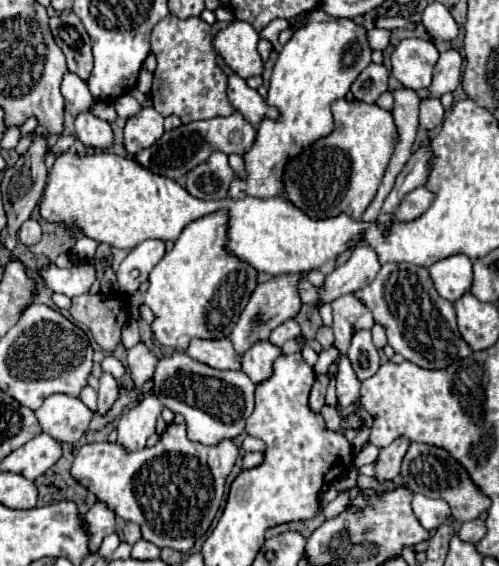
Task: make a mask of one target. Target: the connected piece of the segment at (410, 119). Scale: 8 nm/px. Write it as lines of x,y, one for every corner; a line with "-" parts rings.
397,88
397,90
393,90
393,98
395,98
393,118
395,118
395,124
399,128
401,138
399,138
395,154
393,154
393,158
389,162
389,168
387,168
387,172
383,176
383,182
379,186
379,192
377,192
375,200
369,204
369,208
361,216
365,222
371,222
371,220
375,220
379,216
381,206
383,206
385,198
389,196
397,174
403,170
405,162
411,156
411,146
413,146
415,136
417,136
417,110
419,110
417,92
409,90
409,88

